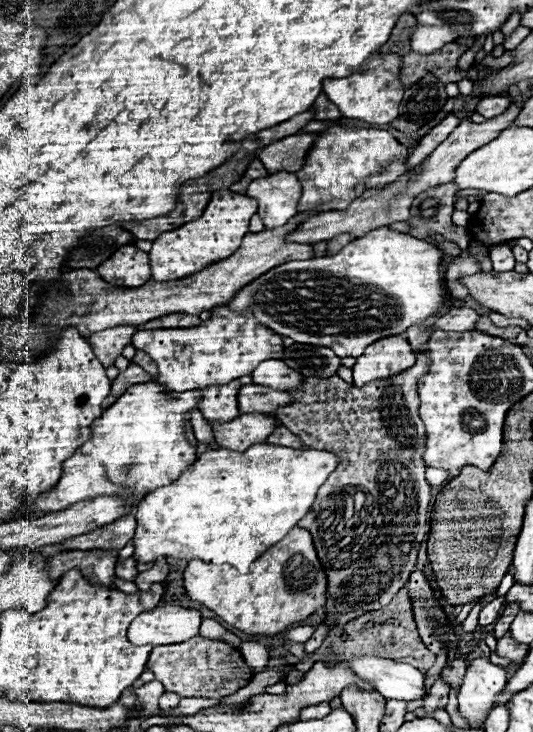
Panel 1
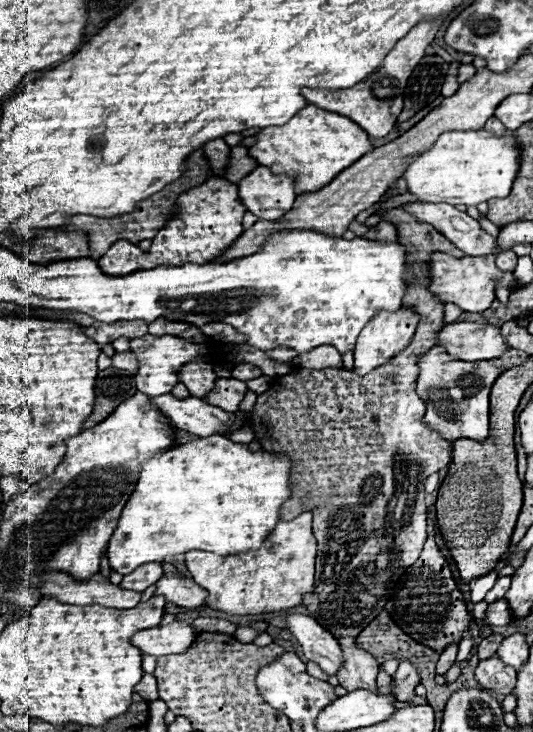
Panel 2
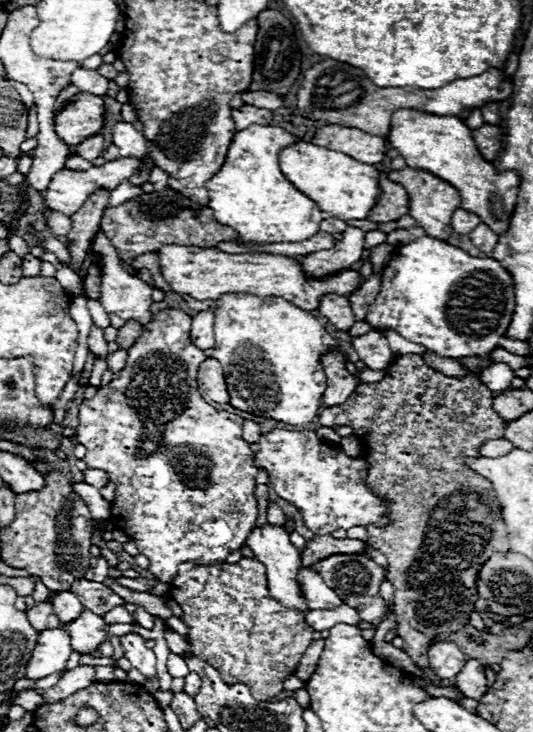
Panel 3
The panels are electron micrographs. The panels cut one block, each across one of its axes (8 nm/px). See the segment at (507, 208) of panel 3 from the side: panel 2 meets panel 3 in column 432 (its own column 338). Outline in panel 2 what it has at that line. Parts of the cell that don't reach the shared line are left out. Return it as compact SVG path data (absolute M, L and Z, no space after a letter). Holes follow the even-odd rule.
M314 104L302 108L290 122L282 126L264 128L256 138L258 142L250 148L250 156L256 158L262 166L276 168L280 174L294 178L298 196L324 188L334 176L374 150L368 134L358 124L346 116L326 112Z

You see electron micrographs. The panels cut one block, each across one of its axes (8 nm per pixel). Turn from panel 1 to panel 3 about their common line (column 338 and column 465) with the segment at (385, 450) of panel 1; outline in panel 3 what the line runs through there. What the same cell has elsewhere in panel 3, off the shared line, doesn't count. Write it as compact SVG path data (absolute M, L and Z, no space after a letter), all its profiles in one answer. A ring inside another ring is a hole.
M404 354L396 358L392 370L380 382L360 384L350 394L346 404L340 404L338 408L324 408L320 414L320 426L350 426L358 436L362 436L362 442L366 444L364 458L368 462L366 486L390 502L390 524L370 524L366 544L380 550L388 558L388 580L394 586L396 630L404 640L404 652L418 668L424 670L424 676L430 678L434 686L456 688L454 682L442 680L434 674L428 662L428 648L470 622L474 602L478 600L476 578L480 568L494 552L510 552L508 530L492 482L478 476L464 464L466 458L480 456L480 448L486 440L504 438L506 422L492 408L492 392L476 376L450 378L426 366L422 356Z

